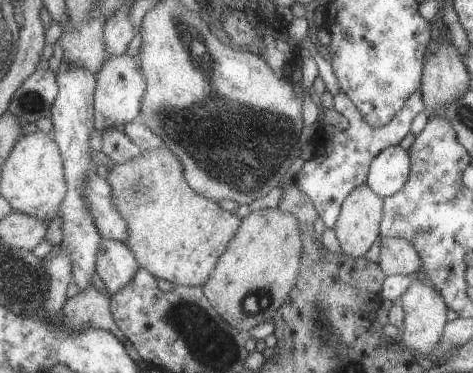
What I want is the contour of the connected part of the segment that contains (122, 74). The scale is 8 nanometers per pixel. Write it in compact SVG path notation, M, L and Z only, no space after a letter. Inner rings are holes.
M139 51L136 55L121 55L111 56L97 73L97 89L93 93L93 127L98 130L107 130L113 128L113 125L123 125L132 121L139 115L141 109L141 99L145 93L145 83L143 73L141 73L141 57Z

